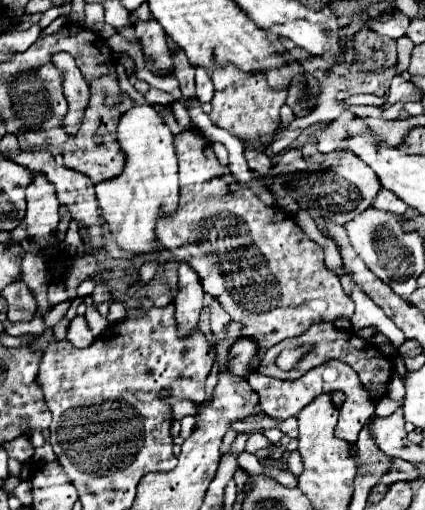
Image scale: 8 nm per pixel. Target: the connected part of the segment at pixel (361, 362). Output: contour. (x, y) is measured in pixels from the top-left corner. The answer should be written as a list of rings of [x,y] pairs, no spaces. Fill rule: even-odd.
[[[318,323],[316,327],[310,327],[310,329],[308,329],[306,333],[302,333],[300,337],[284,339],[284,341],[280,341],[278,345],[274,345],[274,347],[266,353],[266,357],[262,359],[262,365],[260,365],[258,373],[268,375],[268,377],[278,377],[278,379],[294,381],[294,379],[302,377],[304,373],[308,373],[310,369],[314,369],[314,367],[318,367],[318,365],[324,365],[324,363],[330,361],[330,359],[338,359],[338,361],[342,361],[342,363],[348,363],[348,365],[358,373],[360,383],[362,383],[364,387],[370,387],[370,389],[368,389],[368,395],[370,395],[374,401],[378,401],[380,397],[384,397],[384,395],[388,393],[388,383],[390,383],[390,379],[392,379],[392,375],[394,375],[394,361],[390,361],[386,355],[382,355],[370,341],[358,337],[358,335],[352,333],[352,331],[340,331],[340,329],[336,329],[332,323]],[[304,343],[312,343],[312,345],[316,345],[316,349],[310,351],[310,353],[304,357],[304,361],[298,365],[298,369],[288,371],[288,373],[280,371],[280,369],[276,367],[276,363],[274,363],[276,357],[278,357],[278,353],[280,353],[284,347],[304,345]],[[372,387],[376,387],[376,391],[374,391]]]

